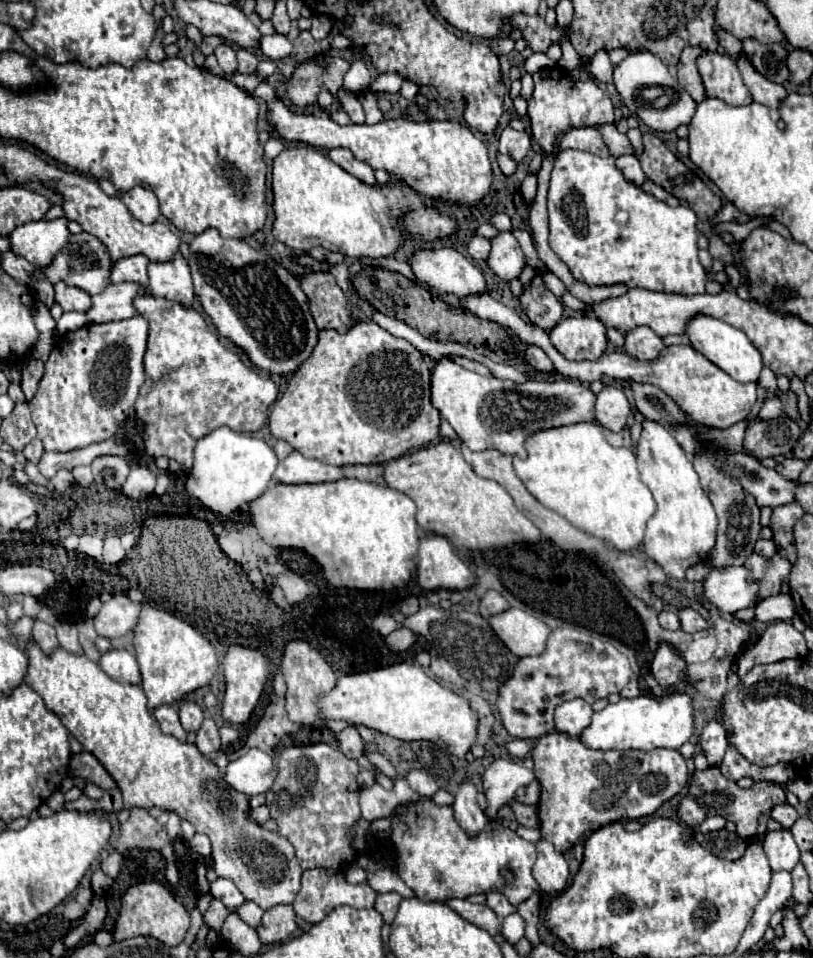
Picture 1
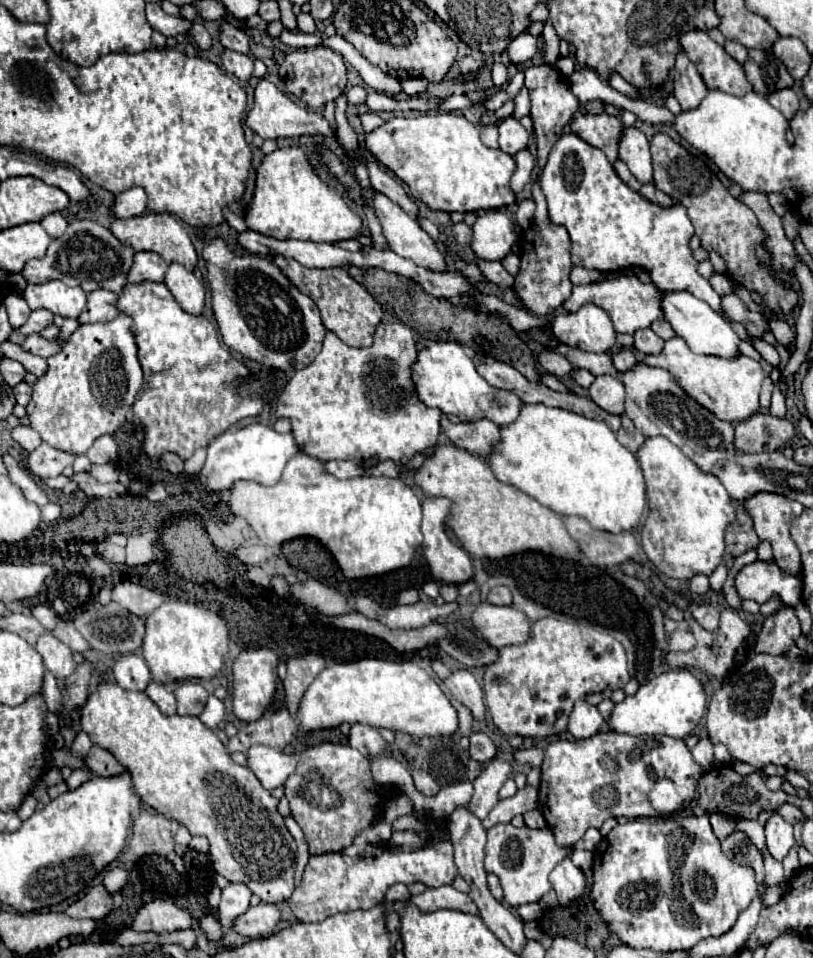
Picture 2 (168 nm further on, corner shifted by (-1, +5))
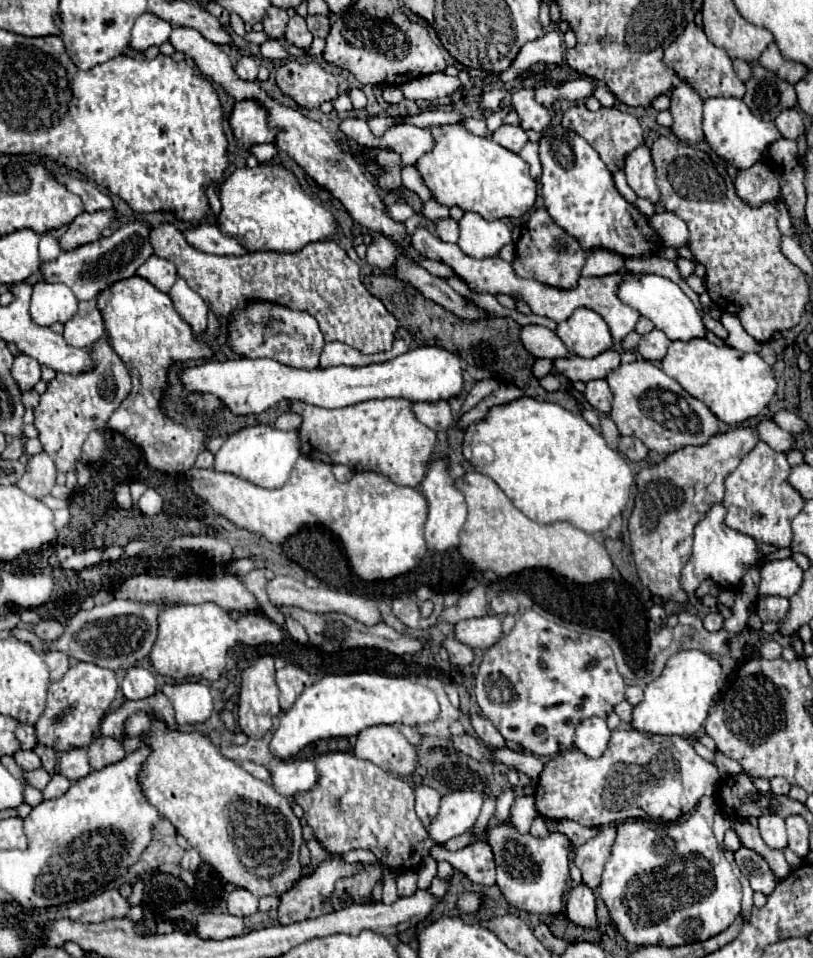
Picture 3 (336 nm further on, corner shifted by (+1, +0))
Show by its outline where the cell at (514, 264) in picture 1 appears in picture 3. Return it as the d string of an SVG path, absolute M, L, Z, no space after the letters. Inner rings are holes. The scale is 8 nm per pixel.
M464 212L458 228L458 246L472 258L496 256L504 244L512 242L512 234L502 220L488 222L476 212Z

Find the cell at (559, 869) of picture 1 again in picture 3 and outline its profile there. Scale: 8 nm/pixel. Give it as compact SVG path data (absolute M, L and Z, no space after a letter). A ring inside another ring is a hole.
M576 886L566 900L566 916L584 928L596 928L598 926L598 914L596 914L596 896L586 886Z

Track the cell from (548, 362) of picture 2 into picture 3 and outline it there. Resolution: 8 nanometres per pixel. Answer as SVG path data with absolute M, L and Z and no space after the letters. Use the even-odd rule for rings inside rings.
M606 350L604 354L598 354L596 358L590 358L590 360L580 356L554 360L556 372L560 372L564 378L572 382L578 382L578 380L590 382L590 380L606 378L612 370L616 370L616 366L620 366L620 352L616 350Z

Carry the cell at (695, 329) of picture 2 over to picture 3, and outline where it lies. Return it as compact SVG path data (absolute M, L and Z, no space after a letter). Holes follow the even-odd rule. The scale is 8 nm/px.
M622 272L622 280L616 294L624 304L630 304L630 308L638 310L642 316L652 320L654 326L662 330L670 340L692 340L692 338L704 338L706 334L706 326L702 324L702 318L692 300L680 290L676 282L664 276Z

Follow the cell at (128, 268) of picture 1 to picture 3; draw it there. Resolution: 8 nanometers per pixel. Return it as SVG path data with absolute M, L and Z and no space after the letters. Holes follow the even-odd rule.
M152 256L148 258L136 272L138 276L146 278L150 284L154 284L158 290L162 292L170 292L170 288L174 286L178 274L176 274L176 266L170 260L164 260L160 256Z

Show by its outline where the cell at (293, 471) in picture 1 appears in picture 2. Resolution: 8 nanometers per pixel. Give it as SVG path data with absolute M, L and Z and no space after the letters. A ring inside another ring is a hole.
M326 461L324 463L324 469L334 475L334 477L340 477L340 479L350 479L350 477L358 477L362 475L362 467L358 467L356 463L352 461Z

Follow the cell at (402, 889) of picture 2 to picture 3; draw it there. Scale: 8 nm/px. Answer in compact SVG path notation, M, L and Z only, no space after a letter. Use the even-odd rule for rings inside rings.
M406 870L398 878L398 896L412 896L416 892L418 874L414 870Z

